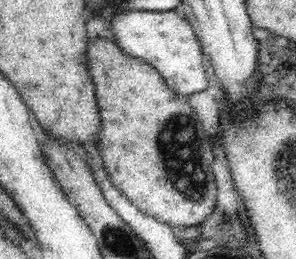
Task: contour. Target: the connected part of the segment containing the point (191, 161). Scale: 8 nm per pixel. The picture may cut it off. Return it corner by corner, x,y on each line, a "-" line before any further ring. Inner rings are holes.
106,37
88,45
88,69
96,85
100,108
100,139
97,147
111,183
142,213
176,227
199,225
217,205
217,183
212,173
214,153
210,137
186,96
174,93
156,69
130,57

